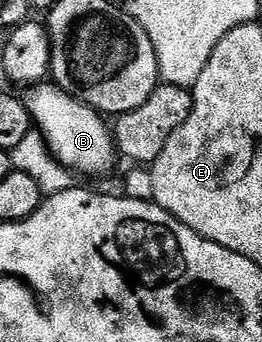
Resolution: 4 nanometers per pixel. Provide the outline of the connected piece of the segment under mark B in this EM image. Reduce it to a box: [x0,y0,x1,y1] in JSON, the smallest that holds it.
[24,83,119,177]

